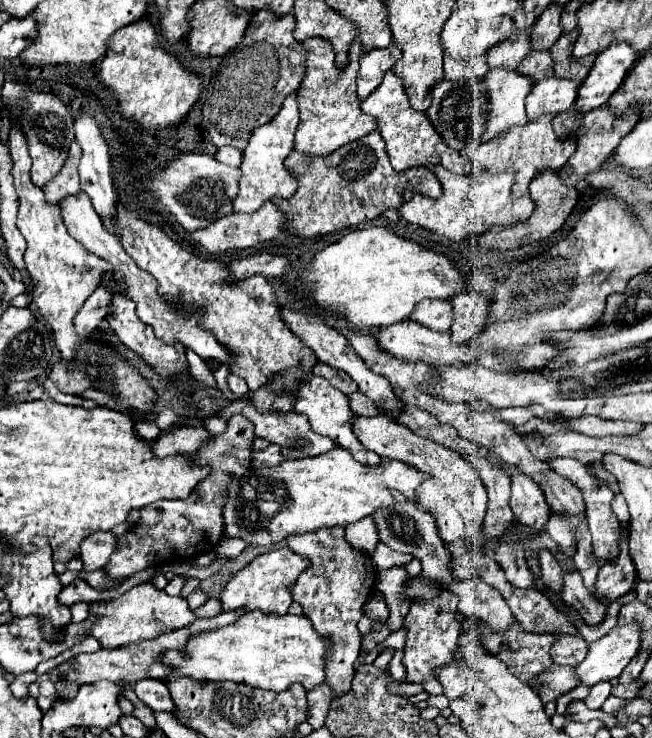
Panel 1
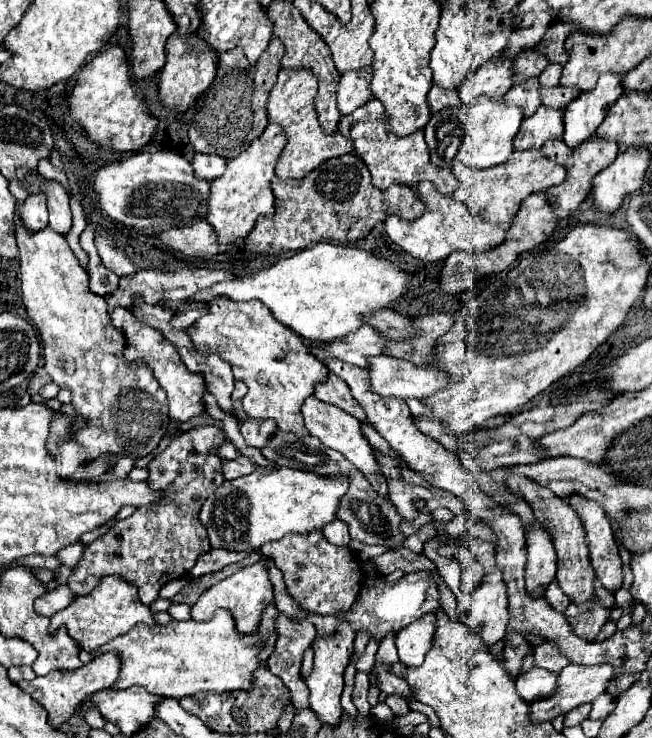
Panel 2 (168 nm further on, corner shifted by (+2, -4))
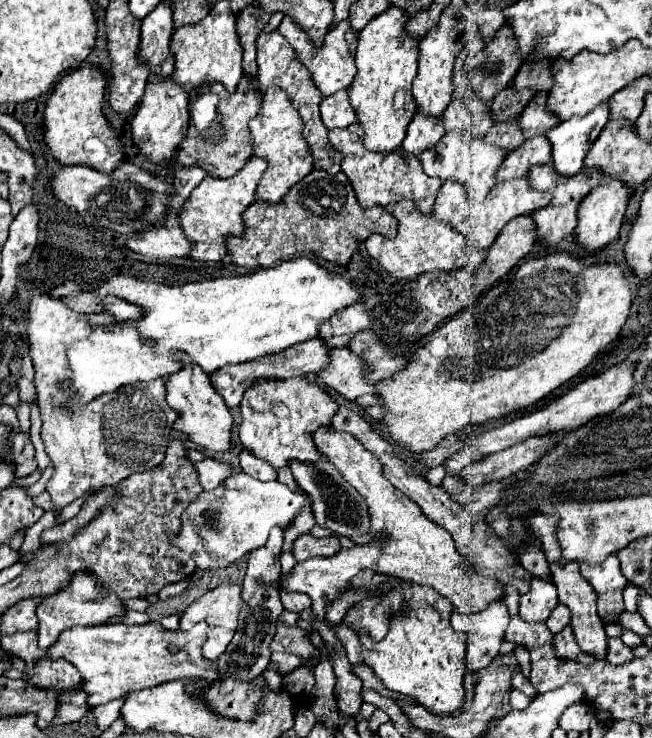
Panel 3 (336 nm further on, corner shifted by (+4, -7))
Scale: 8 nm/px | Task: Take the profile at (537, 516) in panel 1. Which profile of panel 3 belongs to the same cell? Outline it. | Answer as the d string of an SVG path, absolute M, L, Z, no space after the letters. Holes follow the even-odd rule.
M532 579L530 593L520 597L520 617L528 623L546 623L548 615L558 605L556 587L542 579Z

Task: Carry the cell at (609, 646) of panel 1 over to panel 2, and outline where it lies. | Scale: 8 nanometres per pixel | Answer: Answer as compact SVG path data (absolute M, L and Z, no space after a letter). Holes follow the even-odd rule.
M568 664L558 674L556 690L550 696L530 704L532 720L554 720L558 714L566 714L578 704L592 702L596 696L606 692L606 684L610 684L612 678L612 664Z

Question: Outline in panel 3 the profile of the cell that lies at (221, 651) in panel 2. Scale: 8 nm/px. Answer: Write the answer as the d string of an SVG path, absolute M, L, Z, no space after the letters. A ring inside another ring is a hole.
M160 623L144 625L96 625L72 627L60 633L60 639L48 649L50 659L66 659L82 675L82 687L88 693L88 705L96 707L112 699L120 699L128 691L140 691L174 679L190 679L188 691L210 687L216 679L216 663L202 659L208 625L196 623L190 631L166 631Z

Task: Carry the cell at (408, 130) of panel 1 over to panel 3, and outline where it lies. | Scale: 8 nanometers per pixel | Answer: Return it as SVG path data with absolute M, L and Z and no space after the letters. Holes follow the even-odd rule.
M358 123L344 127L344 129L332 129L328 133L328 143L340 151L342 155L342 171L346 173L346 177L350 179L354 191L356 191L356 199L360 203L362 209L374 207L374 205L392 205L400 199L410 199L416 203L418 211L424 215L432 213L432 205L436 201L436 193L442 185L442 181L438 177L428 177L420 165L420 161L412 155L408 159L404 159L400 155L400 151L388 153L384 157L364 149L362 145L362 137L364 131L362 127L358 127Z

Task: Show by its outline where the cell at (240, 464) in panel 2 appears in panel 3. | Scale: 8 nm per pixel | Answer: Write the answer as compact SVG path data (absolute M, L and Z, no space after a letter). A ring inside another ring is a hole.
M204 459L204 461L198 461L194 465L196 465L200 485L204 489L216 489L228 475L232 475L232 469L226 463L220 463L220 461Z

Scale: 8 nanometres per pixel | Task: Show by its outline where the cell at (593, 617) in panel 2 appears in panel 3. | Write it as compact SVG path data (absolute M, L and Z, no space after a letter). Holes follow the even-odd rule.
M566 627L562 633L554 635L554 647L556 647L556 655L560 655L560 659L574 659L580 663L592 663L594 657L584 653L576 643L574 643L574 633L570 627Z

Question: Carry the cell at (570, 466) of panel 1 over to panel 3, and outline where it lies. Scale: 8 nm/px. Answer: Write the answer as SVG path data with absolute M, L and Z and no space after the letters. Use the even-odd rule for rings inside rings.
M610 555L600 565L580 563L580 573L598 593L598 615L600 615L600 619L604 623L616 623L618 615L624 613L622 591L628 583L620 571L620 563L618 563L616 555Z

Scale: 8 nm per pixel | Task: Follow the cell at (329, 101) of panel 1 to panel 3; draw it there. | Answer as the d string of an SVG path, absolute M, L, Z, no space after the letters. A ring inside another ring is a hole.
M270 87L262 95L262 107L258 115L248 123L250 127L250 145L252 157L260 157L268 161L268 167L256 187L254 201L280 203L288 189L302 181L312 171L312 157L308 151L308 143L302 137L302 119L292 107L290 99L280 87Z

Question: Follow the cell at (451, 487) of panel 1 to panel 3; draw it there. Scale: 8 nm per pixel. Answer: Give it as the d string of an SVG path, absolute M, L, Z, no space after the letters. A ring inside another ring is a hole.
M500 601L490 603L482 613L476 615L462 615L458 611L452 613L452 625L456 625L456 631L466 633L468 637L466 667L470 673L488 667L498 655L508 619L508 609Z

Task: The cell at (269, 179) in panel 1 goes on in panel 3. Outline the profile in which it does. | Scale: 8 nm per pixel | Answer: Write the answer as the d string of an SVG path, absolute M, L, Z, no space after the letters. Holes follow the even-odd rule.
M252 157L236 175L228 179L216 179L216 177L204 177L204 181L190 193L186 203L182 205L182 211L178 213L180 227L186 235L186 239L192 243L190 259L194 261L222 261L226 257L226 237L244 233L244 221L242 213L246 207L254 201L254 191L258 187L260 175L266 169L266 161Z

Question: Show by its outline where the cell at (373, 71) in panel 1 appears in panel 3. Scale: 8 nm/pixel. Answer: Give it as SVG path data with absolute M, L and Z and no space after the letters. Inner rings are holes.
M348 89L338 91L332 97L322 99L320 103L320 117L326 129L344 129L356 121L356 115L352 113L352 107L348 103Z

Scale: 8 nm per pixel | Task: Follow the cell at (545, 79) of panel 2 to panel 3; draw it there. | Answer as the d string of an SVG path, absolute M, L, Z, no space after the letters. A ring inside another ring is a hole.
M546 93L534 95L534 99L526 105L526 109L518 119L526 139L530 139L532 135L544 135L558 125L558 119L546 111L546 97L548 97Z

